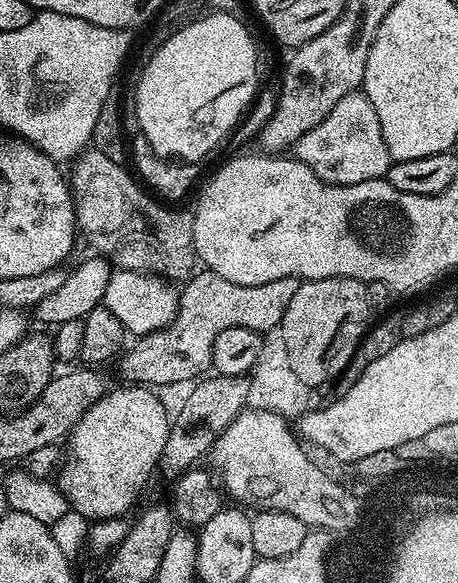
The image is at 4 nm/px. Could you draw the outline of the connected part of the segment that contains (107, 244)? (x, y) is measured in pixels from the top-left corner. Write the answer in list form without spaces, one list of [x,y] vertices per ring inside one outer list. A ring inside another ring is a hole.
[[[82,151],[72,160],[71,167],[73,176],[70,174],[67,182],[73,193],[73,208],[77,210],[77,230],[80,238],[85,238],[97,250],[94,252],[100,258],[109,260],[114,268],[122,271],[144,272],[162,276],[169,281],[185,281],[190,278],[197,250],[193,244],[193,217],[188,210],[172,211],[169,208],[172,206],[154,198],[132,174],[129,176],[124,171],[126,168],[122,164],[111,161],[111,157],[107,157],[102,151]]]

